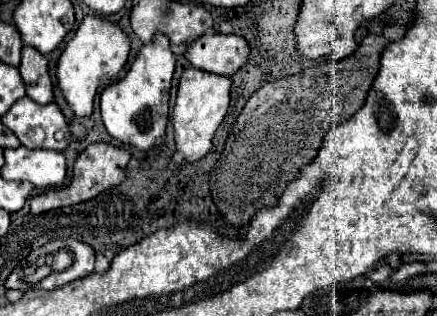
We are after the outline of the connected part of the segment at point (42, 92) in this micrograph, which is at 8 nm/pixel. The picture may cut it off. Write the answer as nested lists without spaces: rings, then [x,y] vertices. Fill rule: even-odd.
[[[24,46],[22,62],[18,68],[26,82],[26,96],[38,104],[50,104],[54,100],[54,86],[48,70],[48,60],[36,48]]]

